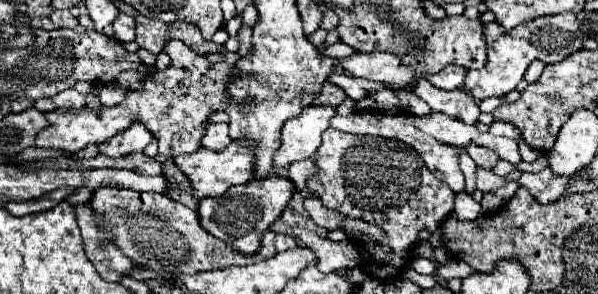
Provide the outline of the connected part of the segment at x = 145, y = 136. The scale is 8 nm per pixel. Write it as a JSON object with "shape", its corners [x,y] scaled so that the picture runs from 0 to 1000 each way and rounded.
{"shape":[[[221,422],[211,449],[197,449],[181,483],[171,483],[164,497],[164,510],[177,531],[197,537],[197,531],[211,531],[214,517],[241,510],[254,476],[258,476],[258,463],[247,449],[247,435],[241,422]]]}

